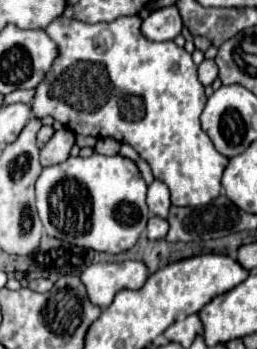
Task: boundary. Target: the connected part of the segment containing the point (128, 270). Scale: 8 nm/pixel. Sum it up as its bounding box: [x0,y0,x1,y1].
[81,261,149,309]

